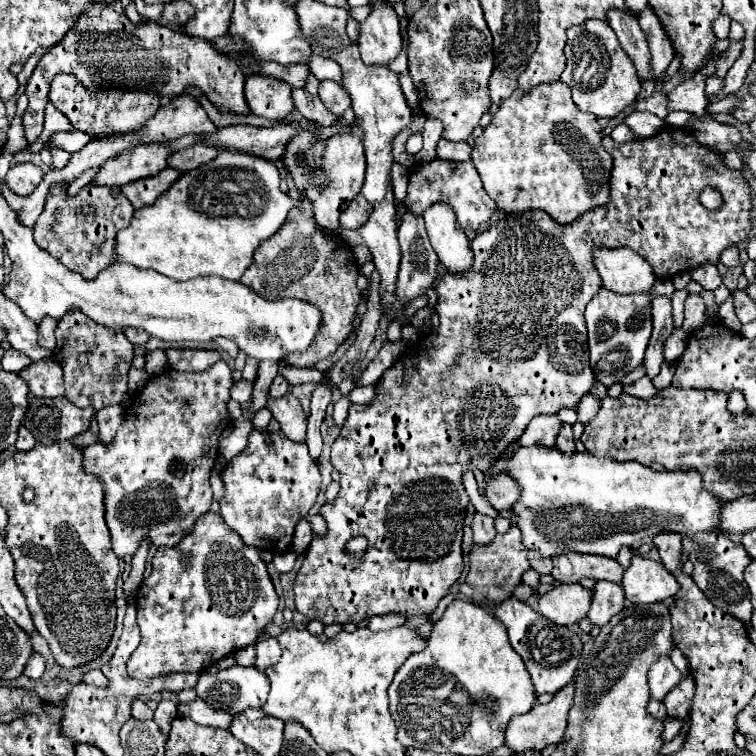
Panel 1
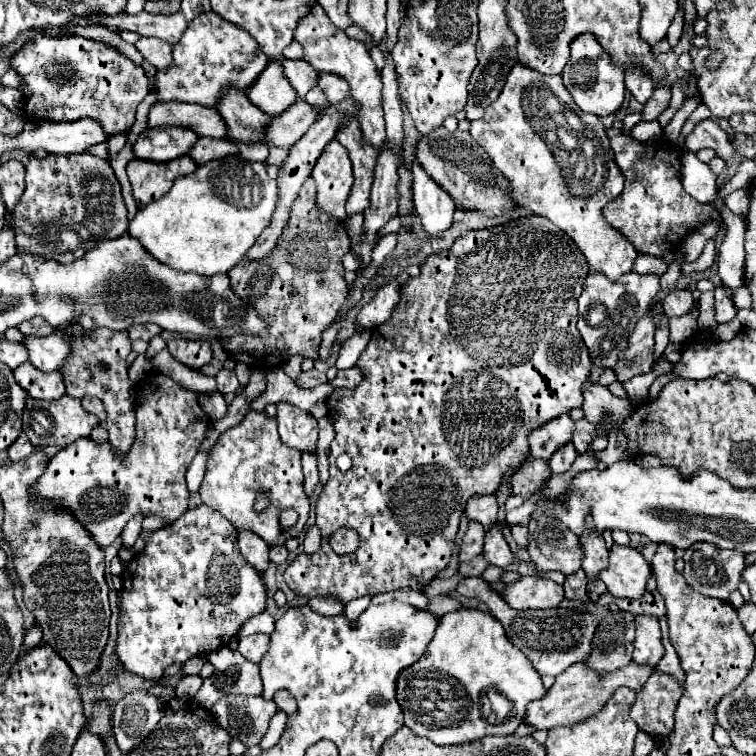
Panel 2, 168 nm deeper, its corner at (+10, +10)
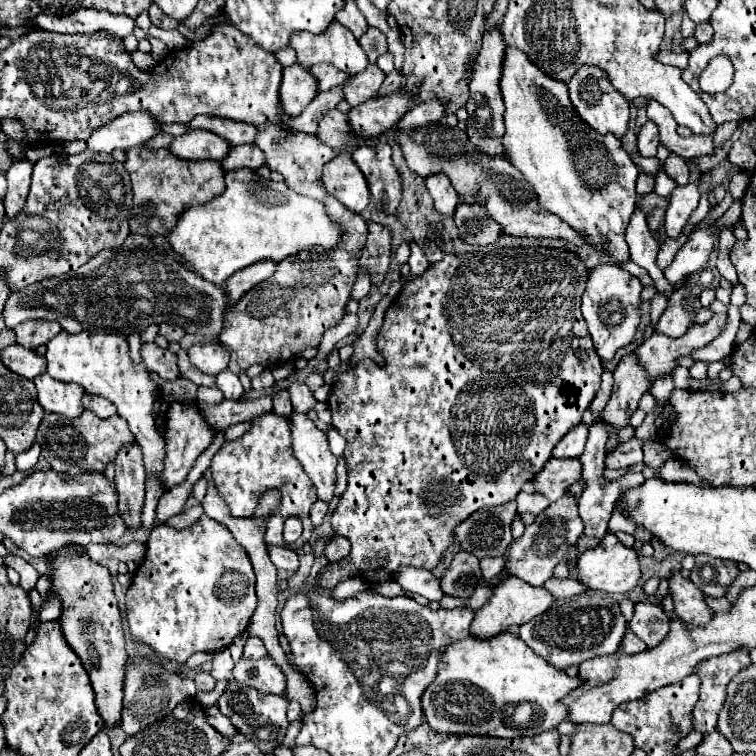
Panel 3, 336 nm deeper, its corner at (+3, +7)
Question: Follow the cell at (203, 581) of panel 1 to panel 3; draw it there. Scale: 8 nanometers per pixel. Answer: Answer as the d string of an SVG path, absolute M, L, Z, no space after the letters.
M201 516L195 524L183 530L175 530L167 524L155 526L147 540L145 562L139 566L131 588L127 590L127 620L131 636L139 644L147 644L161 658L185 664L195 652L217 652L227 648L237 634L241 634L255 608L255 574L251 560L233 534L209 516Z

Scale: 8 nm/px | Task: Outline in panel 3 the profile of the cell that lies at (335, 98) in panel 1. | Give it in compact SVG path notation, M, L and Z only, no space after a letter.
M369 64L369 68L365 72L359 72L351 80L347 80L345 100L351 106L359 106L359 104L367 102L369 98L375 98L383 80L385 80L385 76L387 74L377 64Z

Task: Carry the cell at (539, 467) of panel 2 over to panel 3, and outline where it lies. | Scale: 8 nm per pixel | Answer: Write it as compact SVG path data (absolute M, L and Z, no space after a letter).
M551 458L545 468L535 476L535 490L551 502L559 500L565 490L581 478L581 462L577 458Z

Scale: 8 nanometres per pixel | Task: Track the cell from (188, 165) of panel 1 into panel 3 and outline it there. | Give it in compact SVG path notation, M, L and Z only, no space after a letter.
M255 144L235 146L235 148L231 148L229 156L223 160L225 170L237 170L237 168L257 170L261 166L265 166L265 154Z

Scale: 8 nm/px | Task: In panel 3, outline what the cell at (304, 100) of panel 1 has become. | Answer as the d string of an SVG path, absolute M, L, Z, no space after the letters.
M381 134L379 144L375 148L361 146L353 152L353 160L359 166L359 170L365 174L369 190L375 198L387 196L387 214L395 214L399 202L401 202L401 174L395 168L391 160L391 146L387 144L387 136Z

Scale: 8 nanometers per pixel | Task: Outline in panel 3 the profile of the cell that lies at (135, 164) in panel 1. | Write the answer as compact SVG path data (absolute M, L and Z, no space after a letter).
M189 130L171 144L171 152L183 160L223 160L229 148L231 144L225 138L209 130Z

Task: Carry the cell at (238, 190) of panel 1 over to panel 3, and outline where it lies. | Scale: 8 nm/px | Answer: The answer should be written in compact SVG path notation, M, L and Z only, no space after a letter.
M235 170L225 174L227 190L225 194L213 198L211 202L203 206L191 206L187 208L175 226L175 230L167 236L173 250L185 256L185 260L195 268L197 274L207 278L213 284L223 284L231 274L237 270L243 270L255 262L261 260L273 260L281 262L283 258L295 256L301 250L309 250L311 246L321 246L325 250L337 248L343 236L343 226L333 222L333 218L327 214L325 206L319 200L305 198L293 190L287 188L285 182L273 182L273 180L257 180L247 176L247 170Z

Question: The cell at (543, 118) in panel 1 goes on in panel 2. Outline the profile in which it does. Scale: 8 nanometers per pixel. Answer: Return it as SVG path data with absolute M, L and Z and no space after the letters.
M516 63L506 79L506 85L502 87L500 97L486 107L482 119L470 123L470 135L490 155L492 165L504 175L504 179L508 179L510 197L514 199L514 203L546 217L558 229L566 231L594 271L604 273L612 281L632 271L638 257L634 245L602 217L602 207L622 193L624 177L614 163L614 153L610 149L604 125L596 115L578 109L578 105L562 85L560 75L534 73L532 69Z

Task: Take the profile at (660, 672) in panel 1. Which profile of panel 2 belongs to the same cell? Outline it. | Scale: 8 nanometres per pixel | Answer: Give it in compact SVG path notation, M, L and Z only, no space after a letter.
M638 615L636 617L636 641L634 641L634 661L636 665L656 667L664 657L664 645L660 641L660 625L656 617Z

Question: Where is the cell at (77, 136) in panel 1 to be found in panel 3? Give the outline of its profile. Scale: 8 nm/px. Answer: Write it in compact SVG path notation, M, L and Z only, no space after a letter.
M127 112L95 130L87 140L87 148L97 152L113 152L115 148L127 150L131 146L145 144L159 132L161 122L157 122L149 112Z

